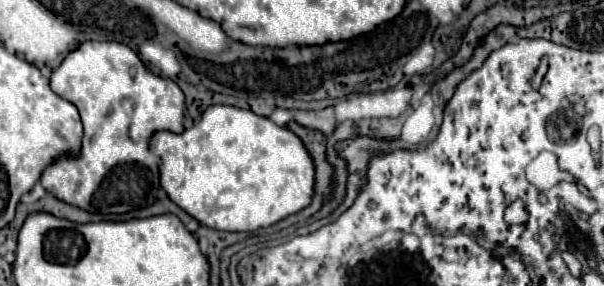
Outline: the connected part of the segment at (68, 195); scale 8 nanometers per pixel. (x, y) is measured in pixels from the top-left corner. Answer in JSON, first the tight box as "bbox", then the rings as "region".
{"bbox":[40,42,184,214],"region":[[[84,42],[76,50],[72,50],[66,60],[52,72],[50,88],[64,100],[72,102],[84,124],[84,140],[82,152],[78,158],[64,156],[50,164],[40,182],[42,186],[54,194],[58,200],[76,206],[86,212],[100,214],[126,214],[140,208],[146,208],[150,202],[154,204],[164,196],[160,188],[160,160],[150,152],[150,138],[154,132],[184,132],[184,94],[174,80],[154,76],[140,62],[138,54],[124,44],[118,42]]]}

